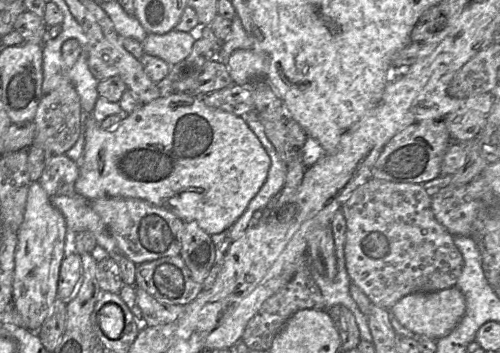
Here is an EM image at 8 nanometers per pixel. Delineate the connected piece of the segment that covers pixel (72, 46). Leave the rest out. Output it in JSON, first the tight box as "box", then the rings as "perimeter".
{"box":[31,39,82,155],"perimeter":[[[68,39],[62,44],[62,66],[58,73],[58,86],[44,95],[38,105],[32,120],[35,124],[35,134],[31,146],[42,147],[52,155],[63,155],[71,149],[80,136],[82,108],[80,98],[71,82],[69,72],[82,52],[78,40]]]}

